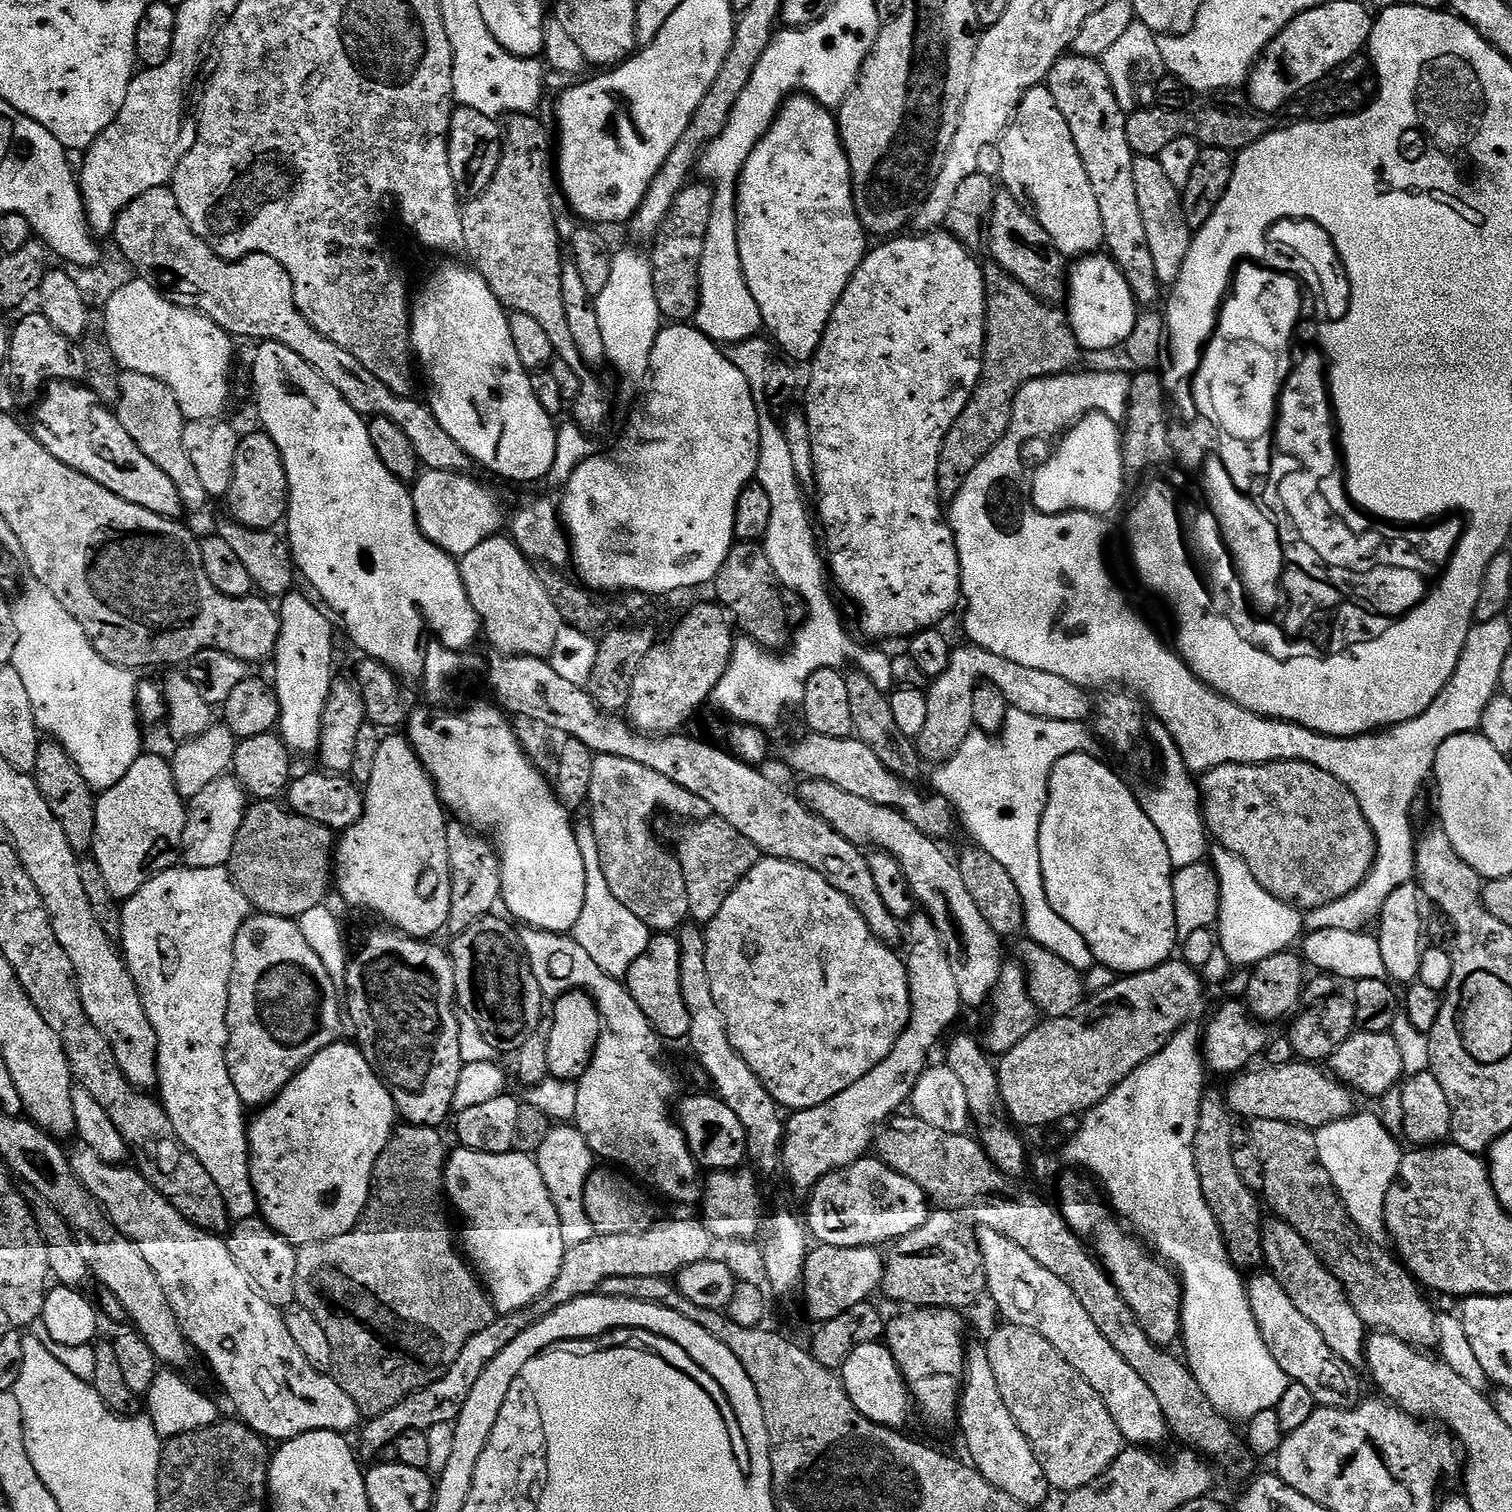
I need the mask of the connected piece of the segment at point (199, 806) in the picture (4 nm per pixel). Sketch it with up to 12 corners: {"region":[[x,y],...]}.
{"region":[[231,775],[191,797],[180,839],[190,868],[223,868],[244,821]]}

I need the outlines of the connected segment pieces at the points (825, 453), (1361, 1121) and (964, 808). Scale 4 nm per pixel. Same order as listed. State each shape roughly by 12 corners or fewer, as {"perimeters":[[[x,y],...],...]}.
{"perimeters":[[[888,238],[810,361],[831,579],[876,640],[962,600],[938,490],[984,269]],[[1375,1111],[1315,1129],[1352,1225],[1390,1237],[1384,1207],[1402,1147]],[[1011,708],[932,778],[1006,866],[1027,935],[1085,973],[1117,973],[1054,914],[1038,834],[1054,765],[1093,753],[1085,723]]]}

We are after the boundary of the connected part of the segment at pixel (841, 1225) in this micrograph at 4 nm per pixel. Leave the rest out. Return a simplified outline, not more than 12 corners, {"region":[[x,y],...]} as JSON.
{"region":[[879,1158],[811,1189],[807,1231],[829,1248],[914,1234],[928,1195]]}

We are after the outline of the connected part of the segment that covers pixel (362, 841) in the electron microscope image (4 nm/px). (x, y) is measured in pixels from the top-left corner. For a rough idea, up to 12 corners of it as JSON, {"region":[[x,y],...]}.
{"region":[[408,737],[372,759],[334,888],[413,938],[444,932],[449,813]]}

